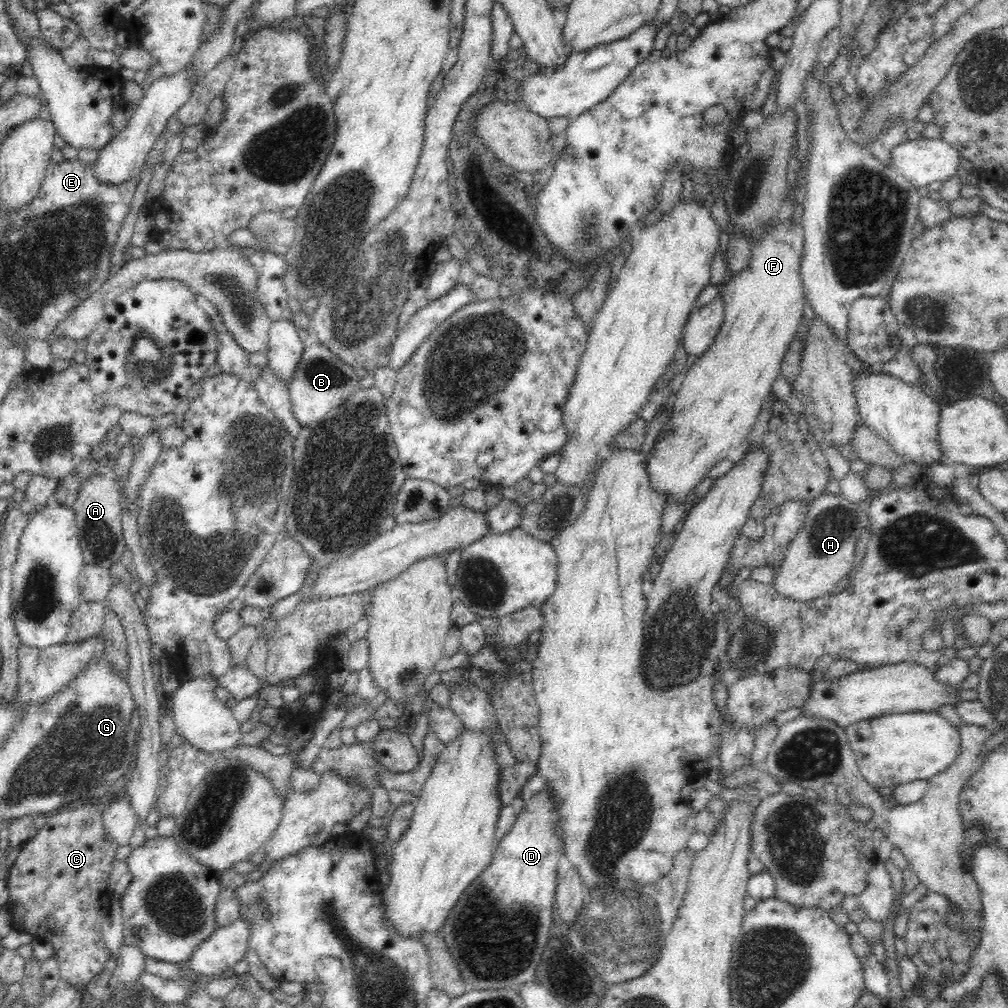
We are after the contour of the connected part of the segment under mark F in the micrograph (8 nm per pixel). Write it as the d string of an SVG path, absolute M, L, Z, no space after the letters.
M787 223L780 225L775 231L771 231L768 226L761 229L756 236L751 238L751 257L749 258L747 266L745 266L738 274L734 275L726 284L726 290L722 292L721 299L724 305L724 318L720 325L719 331L716 333L715 339L712 344L697 358L691 360L689 366L685 369L685 373L679 377L675 397L671 406L671 411L668 412L667 425L665 429L659 434L659 439L652 446L652 450L647 456L645 462L645 473L648 477L648 483L652 487L654 493L664 495L666 503L675 504L682 503L686 505L691 493L708 477L708 472L712 470L721 460L728 456L730 450L738 448L745 442L746 436L752 430L756 417L760 410L762 410L762 403L771 394L772 383L780 376L779 370L781 360L788 345L795 339L795 332L802 320L802 307L806 306L804 302L804 289L802 289L802 280L799 275L799 264L801 259L801 252L803 249L803 234L801 231L801 224L792 229L786 227Z

